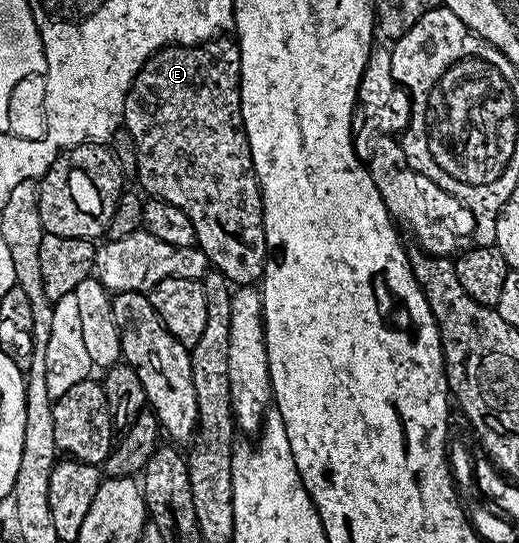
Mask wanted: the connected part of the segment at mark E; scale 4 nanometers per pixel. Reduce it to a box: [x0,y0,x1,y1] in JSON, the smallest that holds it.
[122,37,268,285]

